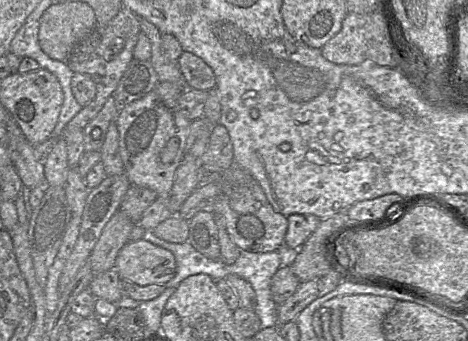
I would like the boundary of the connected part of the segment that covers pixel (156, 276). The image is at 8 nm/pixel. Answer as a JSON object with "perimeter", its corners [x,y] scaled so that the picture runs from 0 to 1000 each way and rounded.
{"perimeter":[[[274,707],[252,739],[248,795],[259,818],[299,839],[350,836],[376,801],[372,748],[318,707]]]}

